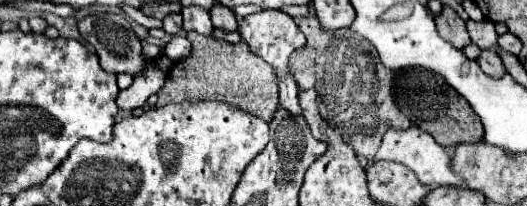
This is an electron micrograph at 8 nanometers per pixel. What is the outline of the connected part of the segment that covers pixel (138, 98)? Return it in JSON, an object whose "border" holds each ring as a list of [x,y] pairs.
{"border":[[[164,49],[160,51],[158,57],[146,61],[144,69],[134,75],[134,83],[126,91],[120,91],[118,105],[122,109],[134,111],[136,107],[142,107],[150,95],[160,91],[160,87],[164,85],[164,79],[166,79],[166,73],[158,67],[158,59],[162,59],[162,57],[164,57]]]}

